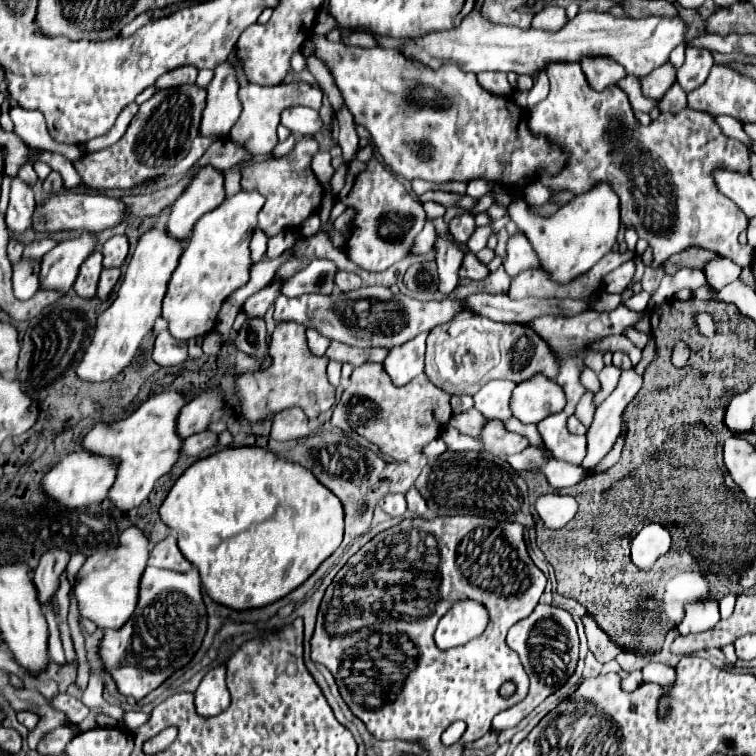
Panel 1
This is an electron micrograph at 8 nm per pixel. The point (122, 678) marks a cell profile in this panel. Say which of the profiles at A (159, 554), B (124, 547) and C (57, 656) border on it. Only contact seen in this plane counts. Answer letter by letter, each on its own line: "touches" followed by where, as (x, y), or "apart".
A: touches (170, 569)
B: touches (136, 603)
C: apart

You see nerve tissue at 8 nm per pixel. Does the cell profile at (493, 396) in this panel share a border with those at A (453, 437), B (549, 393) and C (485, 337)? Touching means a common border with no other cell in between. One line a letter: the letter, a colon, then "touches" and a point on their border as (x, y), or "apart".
A: apart
B: touches (509, 401)
C: touches (491, 380)

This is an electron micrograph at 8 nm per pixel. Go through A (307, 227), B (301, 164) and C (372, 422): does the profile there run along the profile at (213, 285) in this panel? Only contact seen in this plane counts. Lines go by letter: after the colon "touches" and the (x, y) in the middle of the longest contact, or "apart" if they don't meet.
A: apart
B: touches (263, 204)
C: apart

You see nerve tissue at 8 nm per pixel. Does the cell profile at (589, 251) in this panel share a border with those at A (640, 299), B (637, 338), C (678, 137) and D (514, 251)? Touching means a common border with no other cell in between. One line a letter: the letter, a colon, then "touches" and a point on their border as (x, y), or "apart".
A: apart
B: apart
C: touches (612, 190)
D: touches (532, 248)

